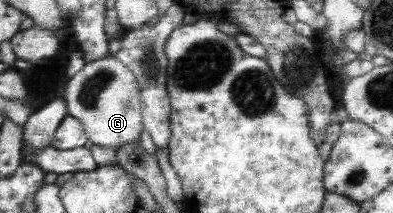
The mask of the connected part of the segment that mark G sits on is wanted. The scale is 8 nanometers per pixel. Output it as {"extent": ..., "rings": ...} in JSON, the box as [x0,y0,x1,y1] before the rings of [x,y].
{"extent":[64,54,143,148],"rings":[[[113,54],[86,64],[75,74],[65,88],[64,101],[68,114],[83,125],[85,134],[93,144],[103,148],[137,148],[143,126],[141,99],[133,72],[121,64]]]}

